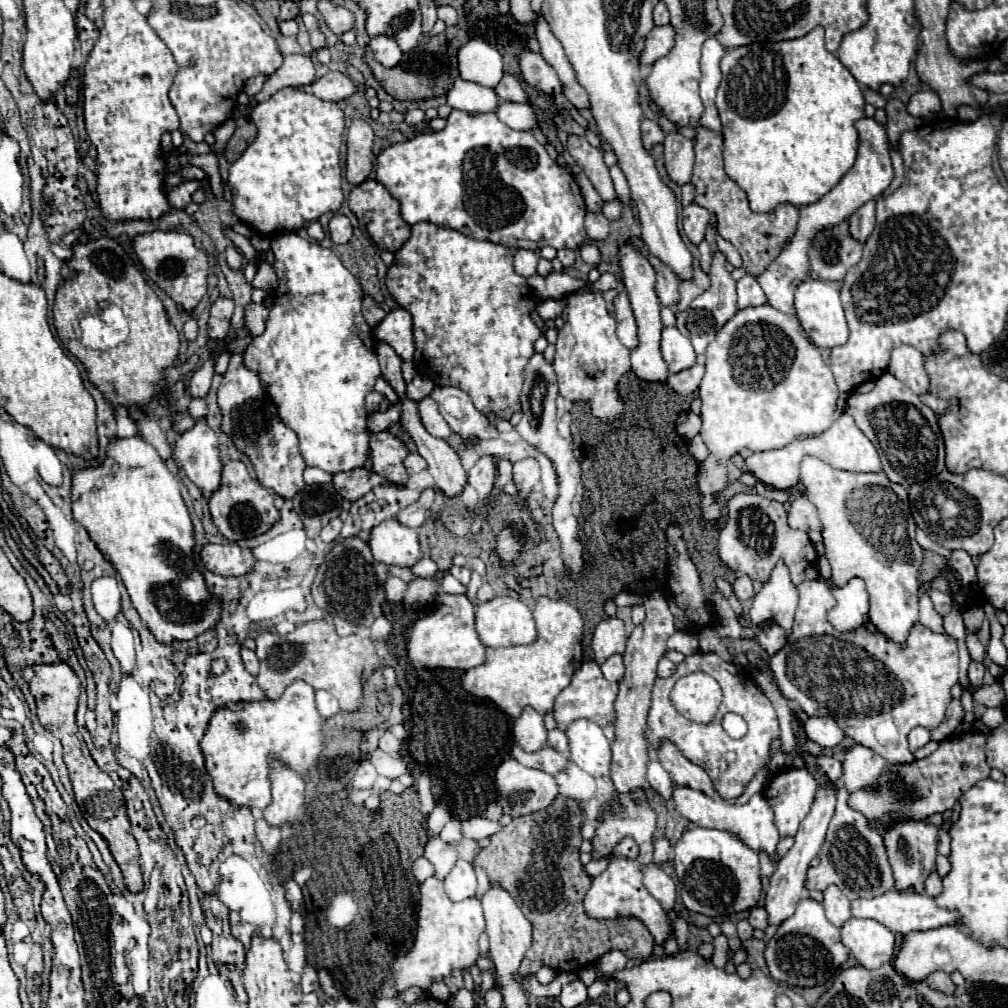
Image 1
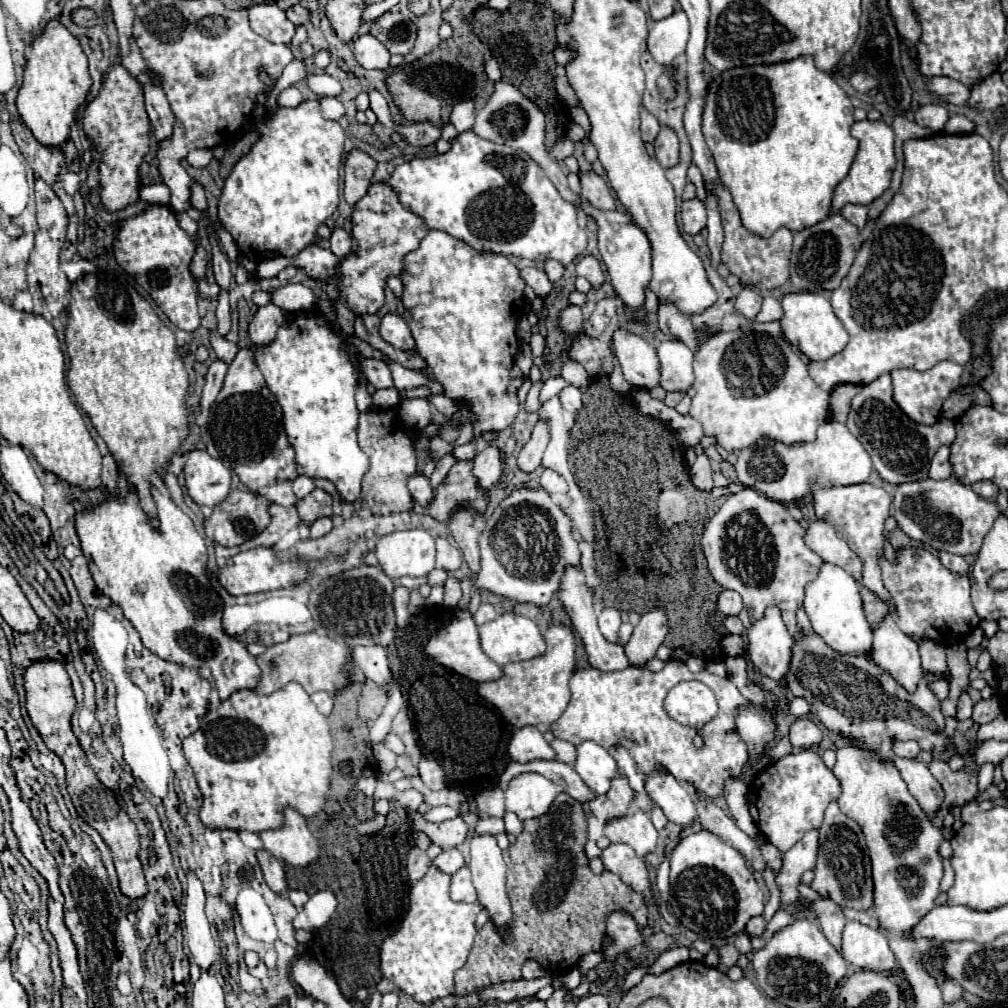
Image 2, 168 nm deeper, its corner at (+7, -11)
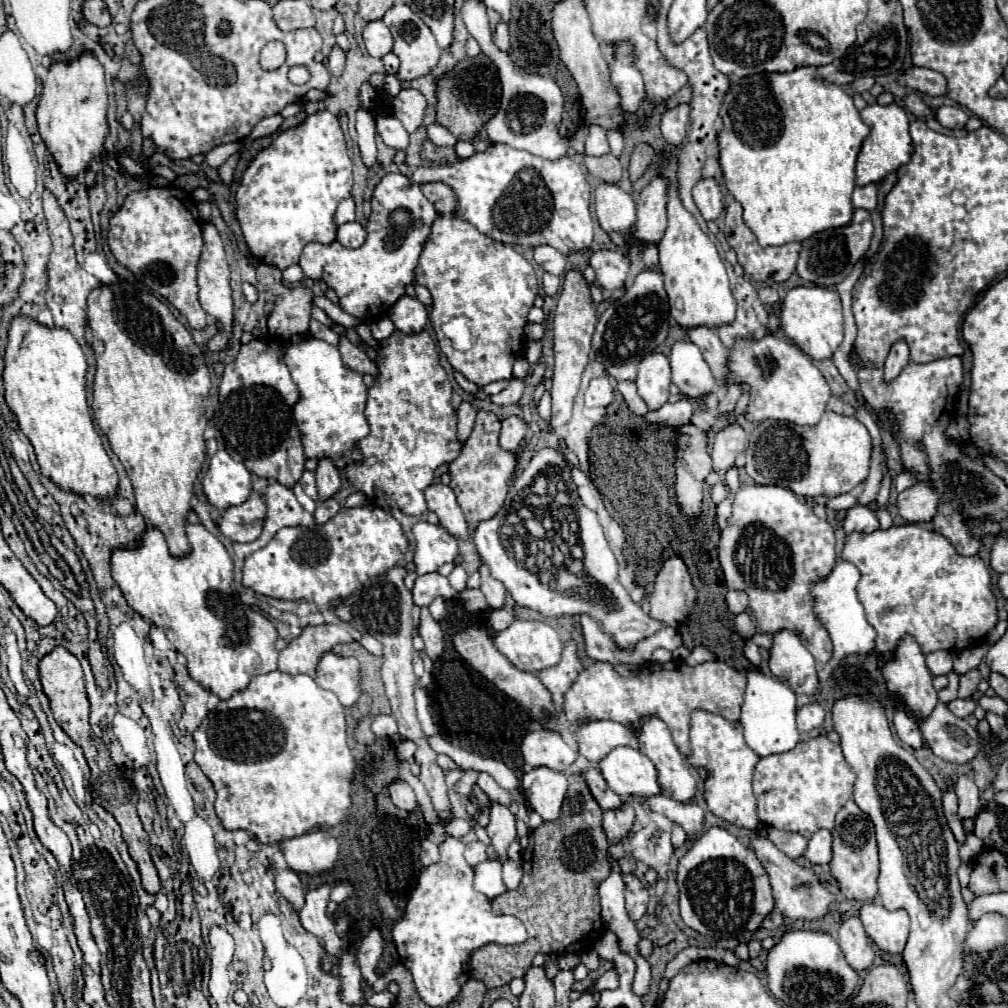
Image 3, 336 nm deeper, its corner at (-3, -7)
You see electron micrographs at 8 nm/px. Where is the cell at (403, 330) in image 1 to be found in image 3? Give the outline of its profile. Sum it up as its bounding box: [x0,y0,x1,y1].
[390,295,428,333]

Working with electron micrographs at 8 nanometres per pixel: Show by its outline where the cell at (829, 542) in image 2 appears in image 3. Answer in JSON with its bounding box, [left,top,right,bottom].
[842,523,998,653]

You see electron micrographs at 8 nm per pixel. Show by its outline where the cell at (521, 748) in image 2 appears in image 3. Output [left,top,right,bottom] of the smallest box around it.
[522,729,576,771]

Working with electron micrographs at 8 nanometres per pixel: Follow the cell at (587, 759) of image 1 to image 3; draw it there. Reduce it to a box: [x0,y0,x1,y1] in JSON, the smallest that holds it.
[600,747,662,797]

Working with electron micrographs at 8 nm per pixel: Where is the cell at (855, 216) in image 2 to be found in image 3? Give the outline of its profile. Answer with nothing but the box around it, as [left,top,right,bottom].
[852,183,876,211]

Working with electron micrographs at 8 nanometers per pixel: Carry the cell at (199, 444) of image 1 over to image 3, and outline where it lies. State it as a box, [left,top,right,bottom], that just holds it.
[202,451,252,511]

